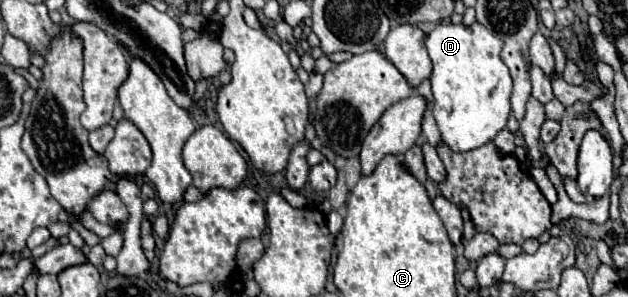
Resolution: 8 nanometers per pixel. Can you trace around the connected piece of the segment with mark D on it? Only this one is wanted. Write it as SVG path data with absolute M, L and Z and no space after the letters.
M442 23L428 33L426 47L434 63L430 77L434 93L432 115L442 133L442 141L458 153L490 143L506 127L510 115L512 79L500 59L502 41L480 23L472 23L470 27Z

